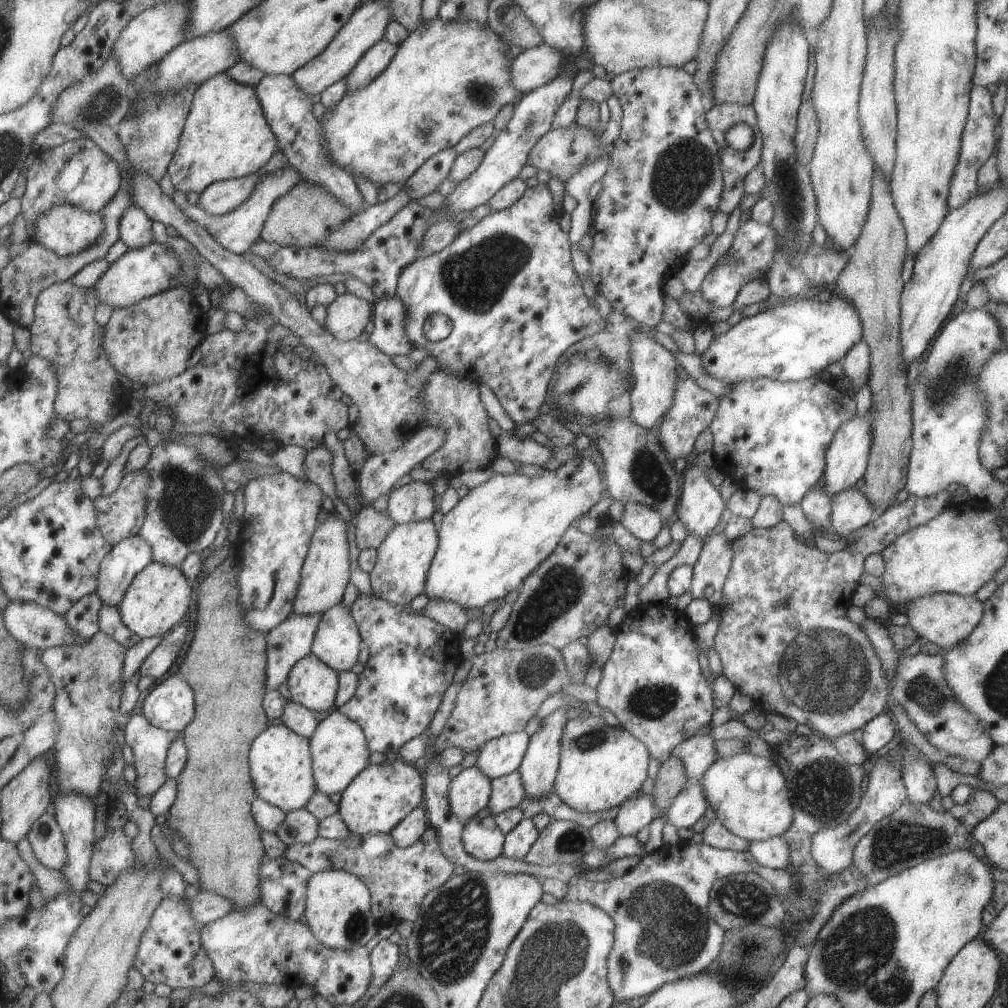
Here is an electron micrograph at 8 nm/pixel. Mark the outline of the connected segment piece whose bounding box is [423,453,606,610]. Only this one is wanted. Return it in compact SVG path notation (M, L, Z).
M584 453L580 454L577 458L569 458L569 460L563 462L559 468L547 470L545 474L541 474L541 476L524 476L523 474L502 476L501 474L493 473L487 482L483 482L479 484L479 486L475 486L475 488L469 490L467 494L455 504L454 508L451 508L449 512L443 514L441 528L439 528L439 532L437 533L437 549L431 560L429 569L427 570L423 593L429 600L449 600L449 602L459 604L463 610L469 608L482 609L483 606L488 603L504 598L509 591L512 591L516 587L519 588L523 580L525 580L525 578L527 578L527 576L529 576L529 574L533 572L553 550L555 550L555 546L559 544L563 532L565 532L570 525L577 522L583 514L586 515L591 506L602 499L601 492L606 489L604 486L603 475L600 470L597 470L597 463Z

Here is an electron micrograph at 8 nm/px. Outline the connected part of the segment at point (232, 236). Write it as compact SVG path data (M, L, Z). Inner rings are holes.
M283 166L281 170L269 174L269 176L263 176L263 178L257 178L257 186L253 188L255 192L249 194L249 198L241 204L227 212L223 215L211 215L205 212L200 205L193 205L187 202L184 194L181 194L179 190L173 192L172 202L185 214L185 218L195 222L199 228L209 232L209 235L217 244L221 245L223 248L227 249L228 252L241 255L244 252L247 252L251 247L251 244L254 244L260 239L261 228L263 227L263 222L269 214L269 208L271 204L277 198L281 198L287 190L294 188L299 181L299 174L295 168L289 166Z

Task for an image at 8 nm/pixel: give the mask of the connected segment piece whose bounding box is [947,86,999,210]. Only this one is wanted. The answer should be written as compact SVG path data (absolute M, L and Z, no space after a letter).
M972 86L969 92L968 116L961 134L960 152L953 166L953 176L949 180L949 190L947 190L948 210L961 207L961 204L965 204L971 196L977 194L977 171L992 154L997 140L993 132L997 124L996 119L999 118L993 113L991 99L992 93L981 86Z

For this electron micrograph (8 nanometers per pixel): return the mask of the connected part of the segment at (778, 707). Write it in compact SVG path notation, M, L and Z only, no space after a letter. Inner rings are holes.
M945 488L933 496L909 495L904 502L892 504L872 522L849 535L847 548L840 552L823 552L813 543L806 543L783 520L771 528L749 530L745 536L731 541L733 556L717 605L719 626L712 646L721 661L723 676L733 684L734 690L748 696L766 714L791 718L797 725L805 724L829 740L863 729L871 718L888 711L889 687L881 662L863 630L847 618L846 611L852 605L854 589L864 572L865 558L880 553L893 538L909 528L921 526L937 516L949 505L947 498Z

